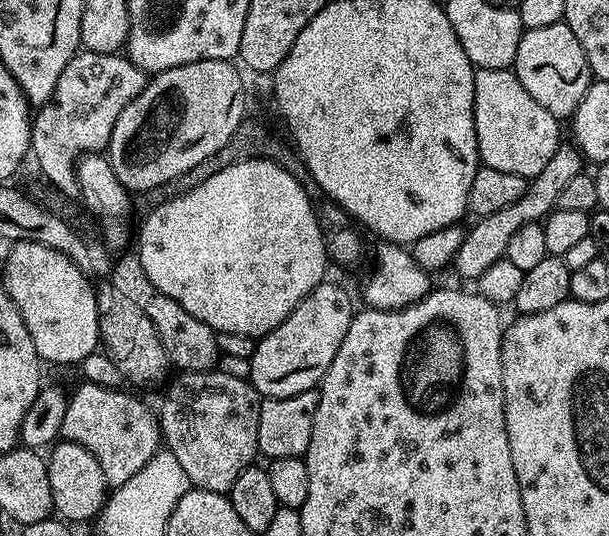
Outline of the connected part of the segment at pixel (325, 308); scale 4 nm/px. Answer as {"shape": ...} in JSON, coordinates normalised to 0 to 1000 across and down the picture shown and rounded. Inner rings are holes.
{"shape":[[[562,530],[522,532],[453,614],[424,631],[419,659],[411,666],[409,709],[433,743],[494,737],[494,729],[516,726],[530,709],[534,692],[540,692],[540,677],[547,677],[547,662],[553,662],[553,647],[560,647],[560,632],[567,632],[567,618],[573,618],[580,590],[576,554],[563,539]]]}

